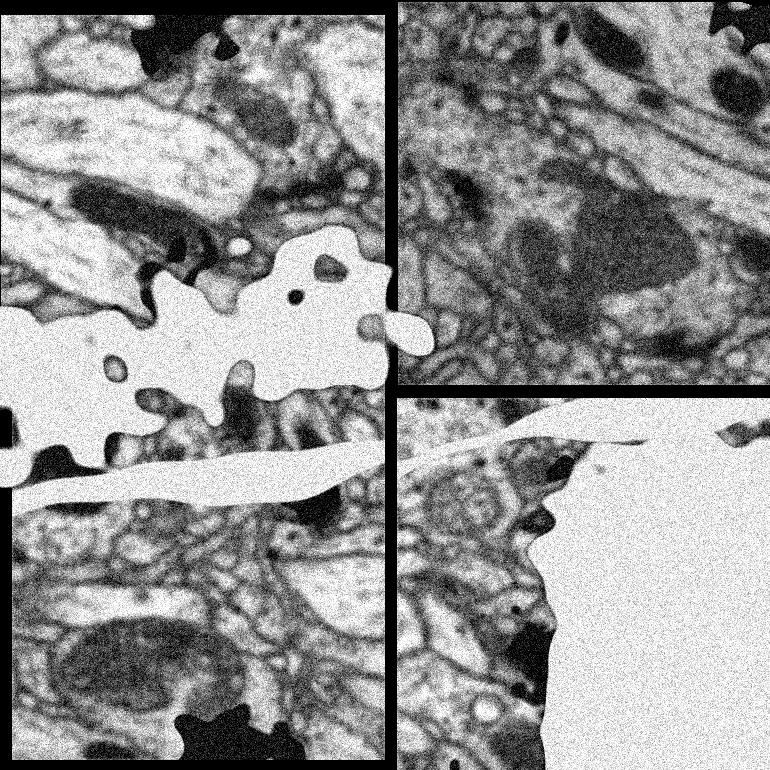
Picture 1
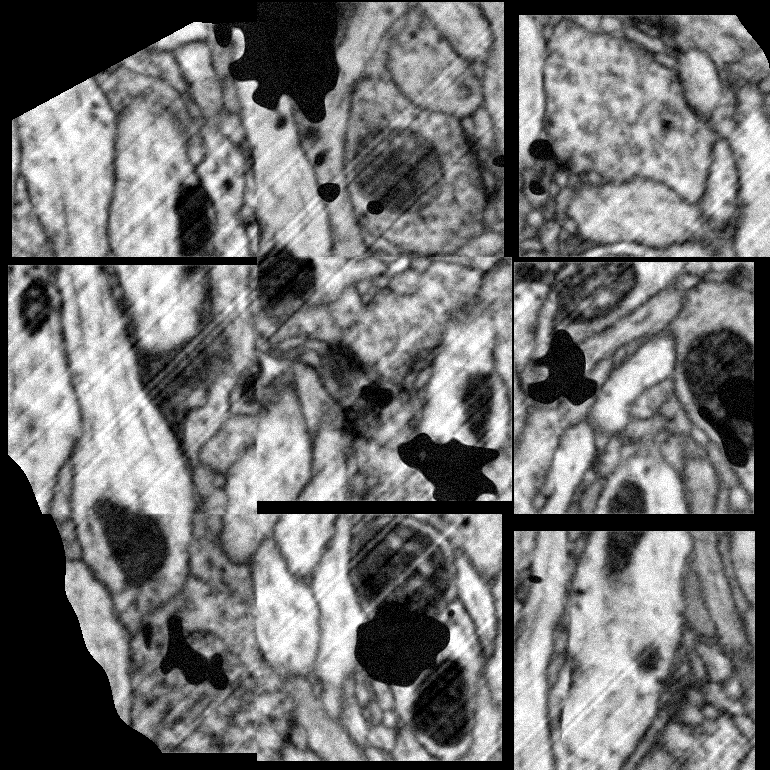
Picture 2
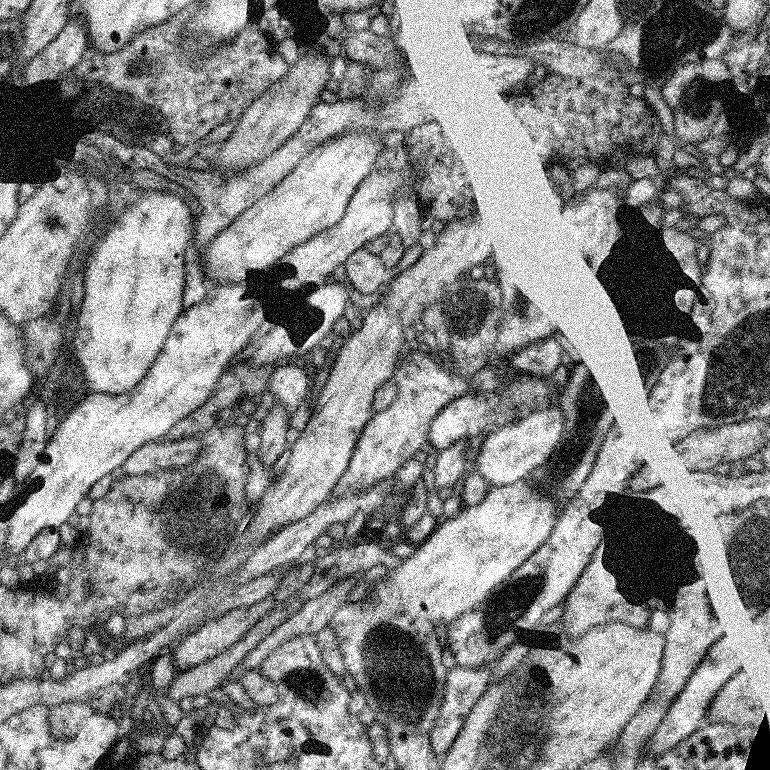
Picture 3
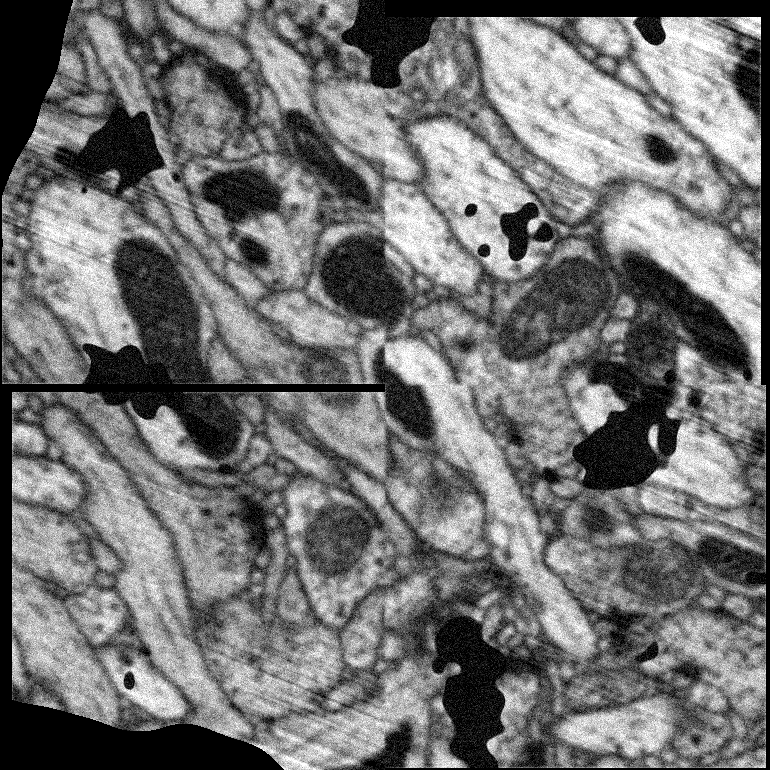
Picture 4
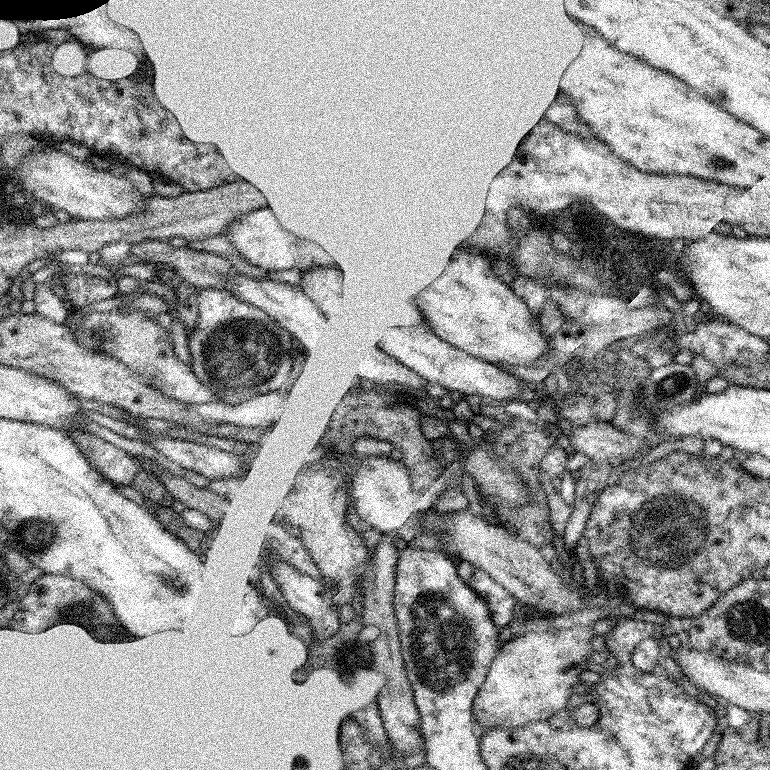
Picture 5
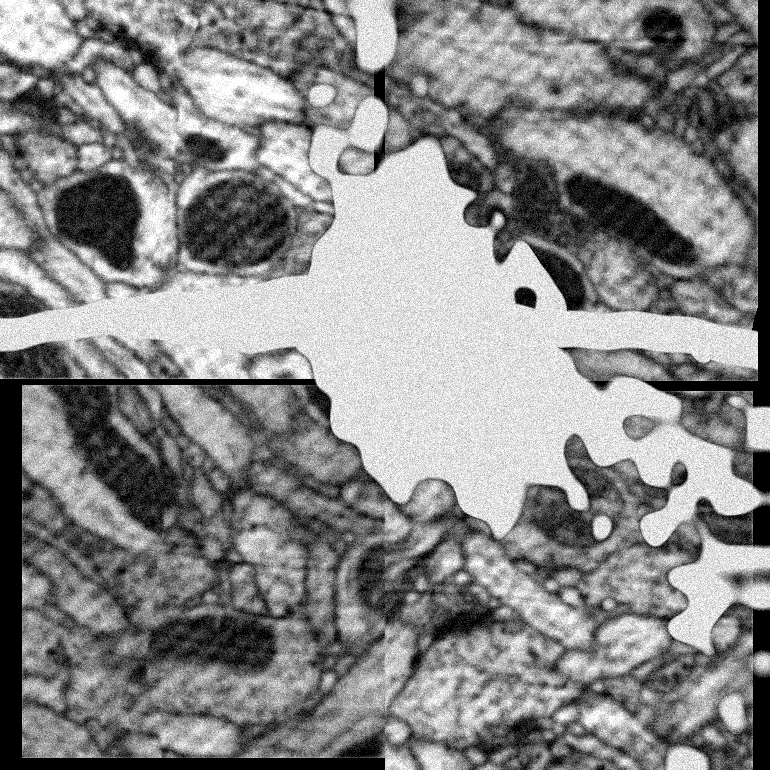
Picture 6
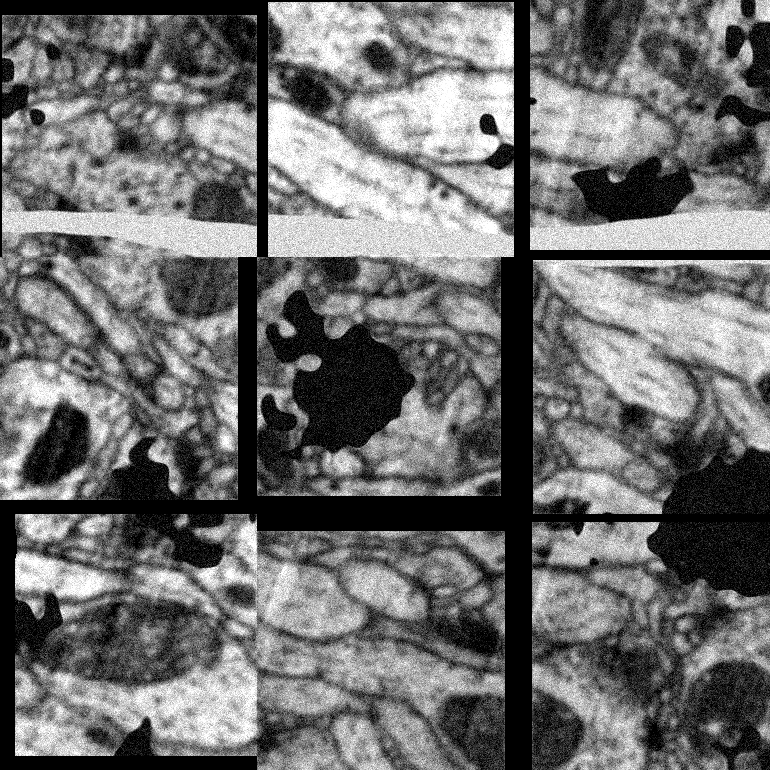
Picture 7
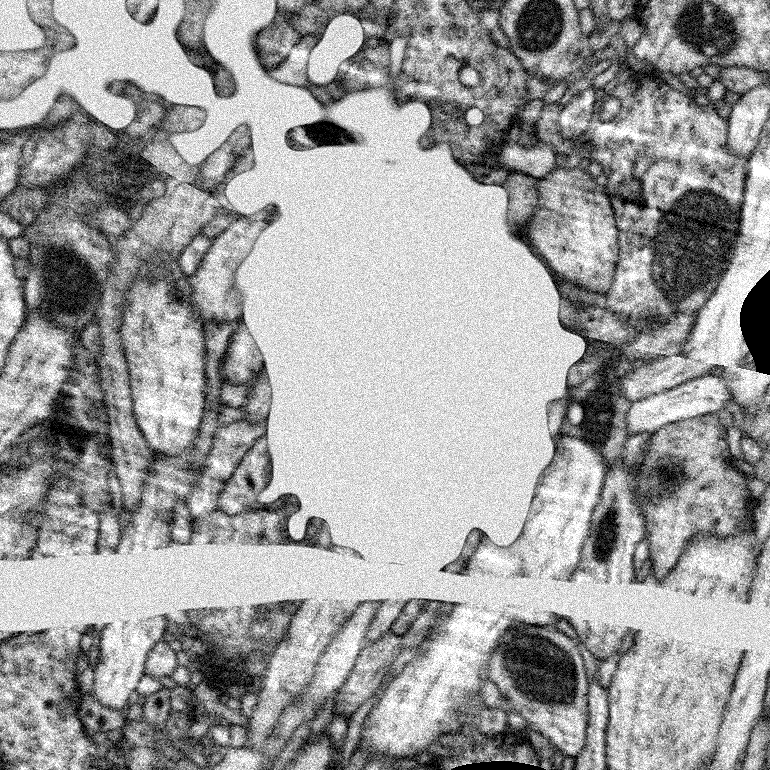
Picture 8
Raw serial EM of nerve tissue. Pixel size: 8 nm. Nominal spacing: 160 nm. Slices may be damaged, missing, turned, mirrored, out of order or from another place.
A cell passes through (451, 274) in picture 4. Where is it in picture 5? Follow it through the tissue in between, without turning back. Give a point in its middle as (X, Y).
(402, 334)

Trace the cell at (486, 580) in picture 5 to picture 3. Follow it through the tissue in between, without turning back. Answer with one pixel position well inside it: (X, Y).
(540, 360)

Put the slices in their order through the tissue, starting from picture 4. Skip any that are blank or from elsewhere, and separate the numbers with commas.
4, 6, 2, 5, 8, 3, 7, 1

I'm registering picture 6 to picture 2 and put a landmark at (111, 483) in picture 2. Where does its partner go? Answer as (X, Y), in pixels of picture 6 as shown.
(498, 42)

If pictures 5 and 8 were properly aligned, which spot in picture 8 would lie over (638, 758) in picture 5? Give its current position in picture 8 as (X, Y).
(669, 142)

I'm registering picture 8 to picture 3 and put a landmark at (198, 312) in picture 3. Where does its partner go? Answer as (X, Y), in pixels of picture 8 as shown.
(220, 331)

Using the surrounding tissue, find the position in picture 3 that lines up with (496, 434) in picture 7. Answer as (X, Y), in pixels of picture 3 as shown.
(462, 289)

